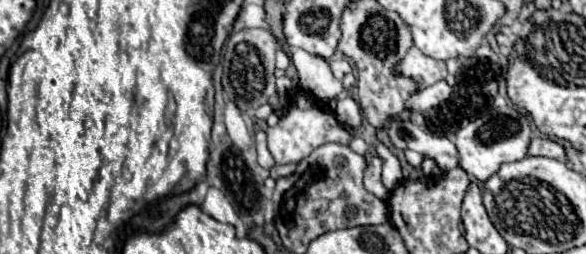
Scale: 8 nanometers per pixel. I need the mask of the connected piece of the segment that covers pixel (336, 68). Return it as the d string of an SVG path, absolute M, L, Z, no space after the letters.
M333 57L333 59L329 61L329 65L331 65L331 71L333 71L333 75L335 75L337 79L343 79L343 75L351 73L351 63L349 63L345 57Z

